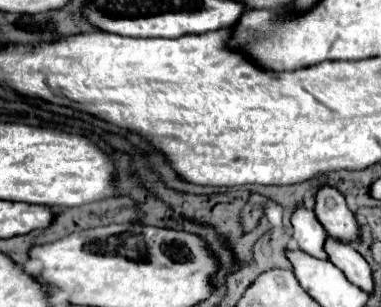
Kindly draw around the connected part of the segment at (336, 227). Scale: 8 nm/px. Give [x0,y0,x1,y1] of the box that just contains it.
[314,185,358,243]

